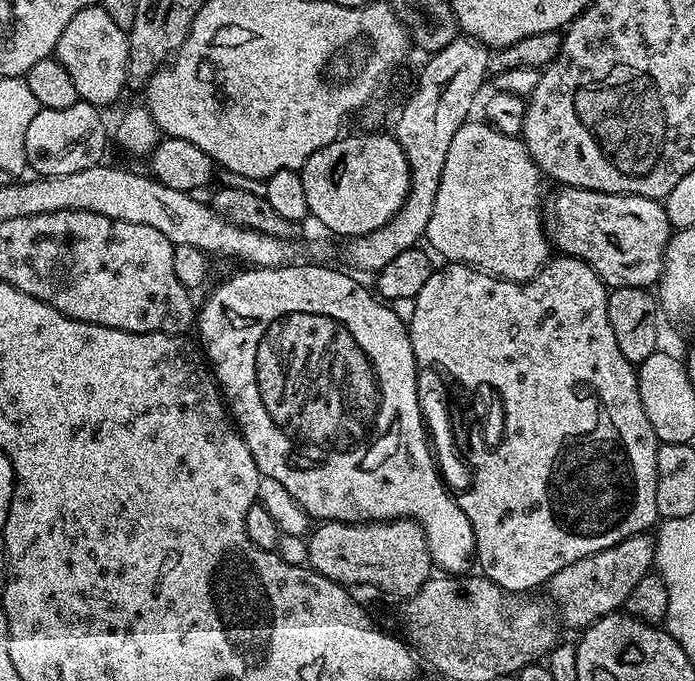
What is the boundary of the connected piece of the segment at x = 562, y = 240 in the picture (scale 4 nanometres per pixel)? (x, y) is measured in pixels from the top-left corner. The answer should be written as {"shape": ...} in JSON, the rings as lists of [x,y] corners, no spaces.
{"shape":[[[567,186],[555,190],[546,204],[544,230],[563,255],[586,261],[609,289],[651,289],[659,281],[664,251],[674,231],[661,201]]]}

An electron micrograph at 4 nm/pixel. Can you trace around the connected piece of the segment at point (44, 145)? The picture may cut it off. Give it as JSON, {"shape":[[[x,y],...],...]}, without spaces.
{"shape":[[[77,102],[66,109],[56,110],[41,107],[38,114],[26,129],[26,158],[28,168],[36,176],[57,176],[58,174],[78,174],[78,170],[86,170],[101,163],[105,159],[104,147],[110,144],[110,132],[104,129],[104,120],[92,102]]]}

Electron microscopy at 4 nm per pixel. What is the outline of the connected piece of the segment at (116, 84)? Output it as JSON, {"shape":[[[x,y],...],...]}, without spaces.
{"shape":[[[104,8],[78,10],[58,38],[54,59],[69,72],[80,98],[120,96],[128,84],[128,33],[110,19]]]}

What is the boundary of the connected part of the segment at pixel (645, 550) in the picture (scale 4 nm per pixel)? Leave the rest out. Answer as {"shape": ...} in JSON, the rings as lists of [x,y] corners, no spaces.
{"shape":[[[640,533],[608,547],[598,554],[572,562],[558,574],[551,576],[546,585],[550,599],[554,600],[561,623],[568,629],[583,630],[600,617],[619,611],[631,590],[653,569],[655,539],[649,533]]]}

